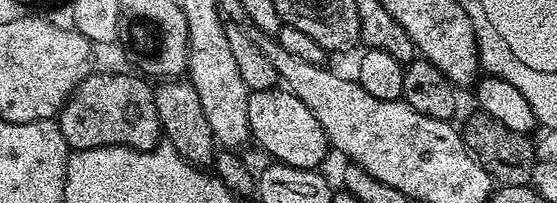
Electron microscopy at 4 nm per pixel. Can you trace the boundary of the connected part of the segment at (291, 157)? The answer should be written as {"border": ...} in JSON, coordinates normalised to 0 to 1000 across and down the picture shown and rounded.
{"border":[[[497,433],[492,443],[454,443],[445,468],[445,567],[449,571],[449,631],[452,635],[451,695],[461,700],[478,754],[483,783],[512,818],[542,828],[544,837],[567,837],[582,798],[582,773],[592,759],[592,704],[578,611],[564,591],[564,552],[535,493],[515,433]]]}

